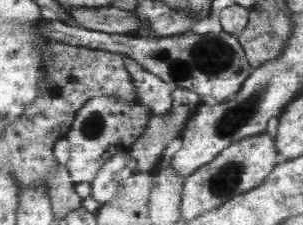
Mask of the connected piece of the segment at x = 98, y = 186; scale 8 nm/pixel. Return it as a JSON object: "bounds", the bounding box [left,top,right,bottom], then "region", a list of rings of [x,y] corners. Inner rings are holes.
{"bounds":[91,153,132,203],"region":[[[117,153],[107,160],[95,178],[91,180],[91,196],[99,203],[106,203],[111,200],[118,191],[119,184],[123,179],[122,171],[132,156],[127,153]]]}

